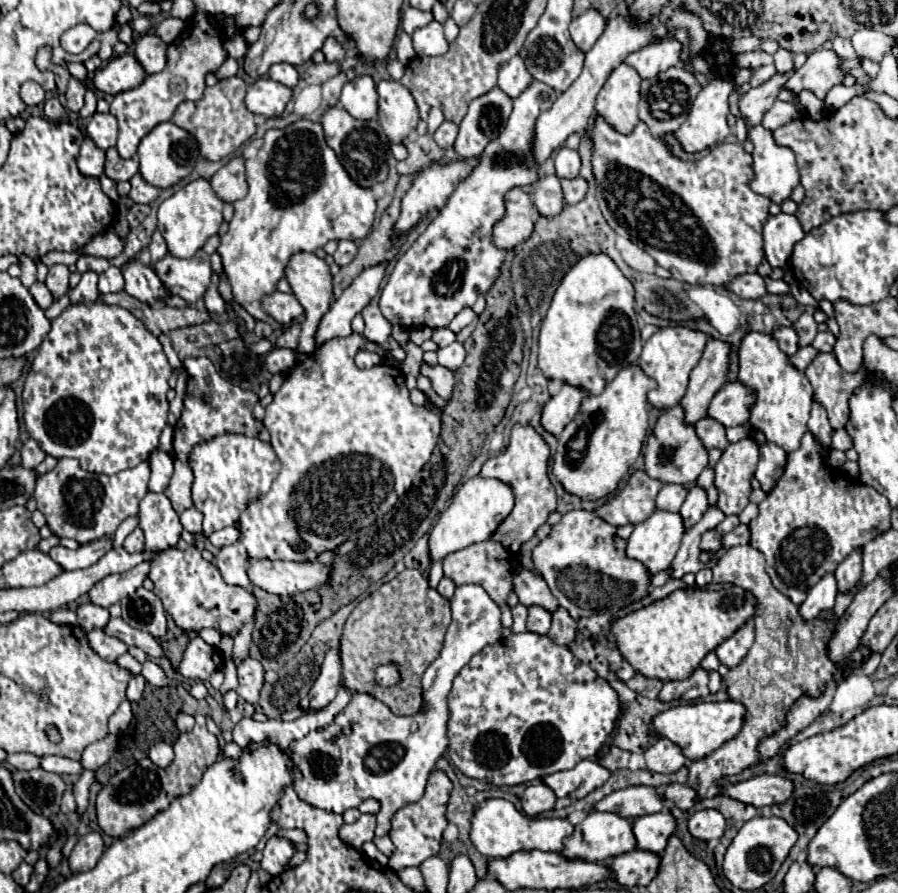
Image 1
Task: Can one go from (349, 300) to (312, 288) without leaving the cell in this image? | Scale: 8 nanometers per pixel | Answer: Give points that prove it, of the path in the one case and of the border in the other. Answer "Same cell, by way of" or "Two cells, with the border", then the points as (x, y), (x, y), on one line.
Two cells, with the border (317, 348), (315, 342), (313, 342), (313, 334), (316, 332), (320, 319), (325, 315), (325, 312), (328, 312), (334, 299)

